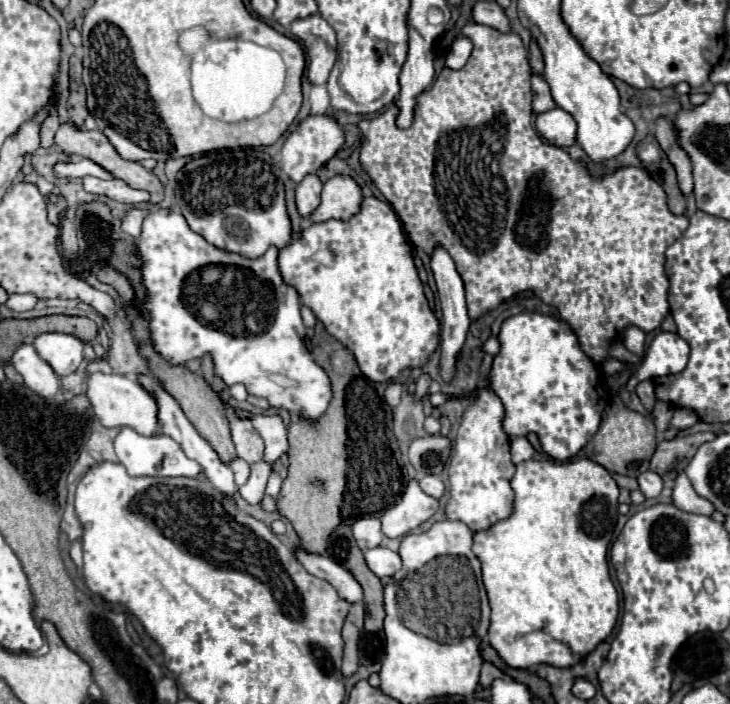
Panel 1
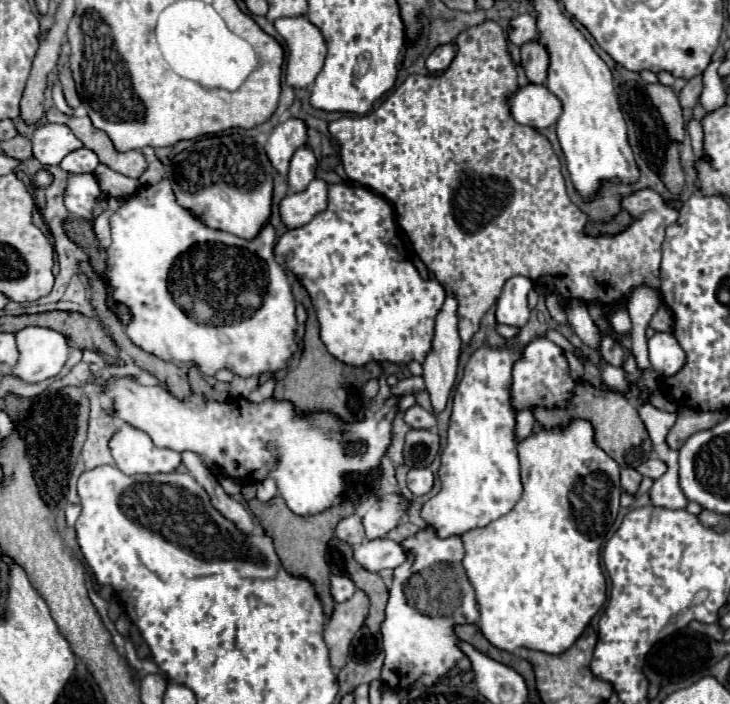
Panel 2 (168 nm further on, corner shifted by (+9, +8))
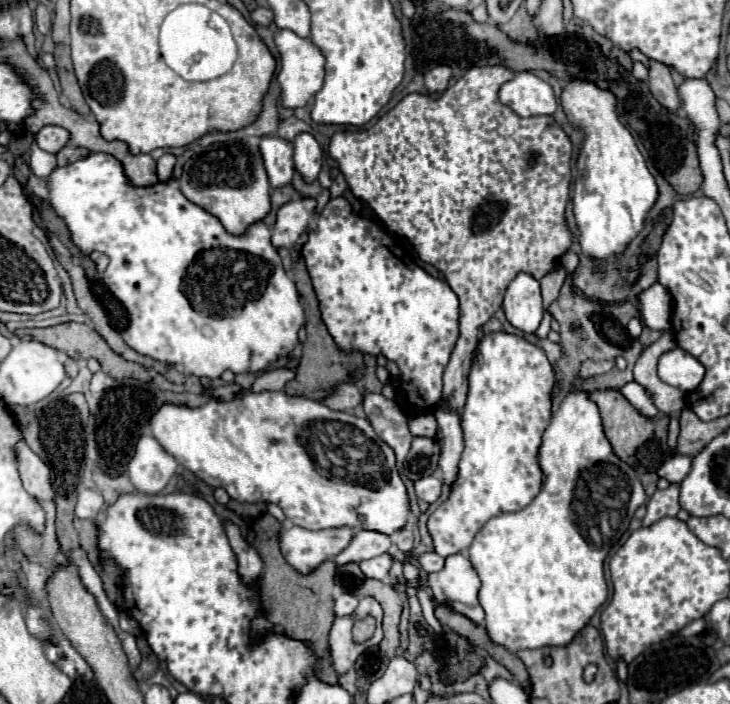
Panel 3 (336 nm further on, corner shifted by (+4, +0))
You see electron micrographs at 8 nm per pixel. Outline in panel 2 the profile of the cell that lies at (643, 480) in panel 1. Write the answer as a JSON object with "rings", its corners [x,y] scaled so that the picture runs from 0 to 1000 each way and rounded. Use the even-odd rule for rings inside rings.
{"rings":[[[889,651],[886,656],[881,656],[875,665],[873,665],[881,676],[889,676],[895,682],[900,682],[903,676],[908,676],[914,670],[914,662],[911,656],[905,656],[903,651]]]}

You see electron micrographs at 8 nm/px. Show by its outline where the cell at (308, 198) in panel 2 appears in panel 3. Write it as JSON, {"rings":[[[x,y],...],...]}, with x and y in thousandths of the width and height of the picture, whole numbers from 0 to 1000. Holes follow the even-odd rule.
{"rings":[[[411,281],[389,290],[381,298],[381,313],[375,318],[373,347],[378,352],[400,352],[422,330],[425,313],[433,304],[433,281]]]}

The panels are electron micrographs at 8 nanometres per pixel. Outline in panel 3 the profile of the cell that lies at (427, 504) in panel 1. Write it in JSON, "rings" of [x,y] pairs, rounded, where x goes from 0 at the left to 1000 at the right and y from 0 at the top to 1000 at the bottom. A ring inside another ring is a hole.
{"rings":[[[490,753],[474,781],[468,781],[458,798],[477,801],[477,798],[496,798],[521,787],[529,787],[534,778],[534,761],[523,761],[523,756]]]}

